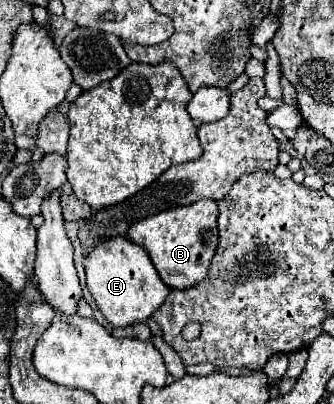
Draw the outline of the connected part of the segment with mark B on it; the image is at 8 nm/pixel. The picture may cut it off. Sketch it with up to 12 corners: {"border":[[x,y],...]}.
{"border":[[202,198],[132,224],[168,288],[208,274],[218,204]]}

